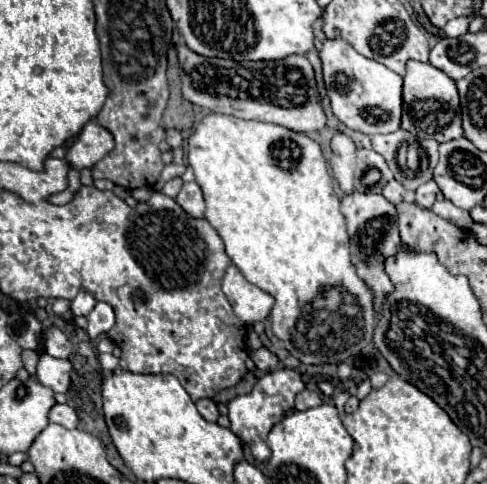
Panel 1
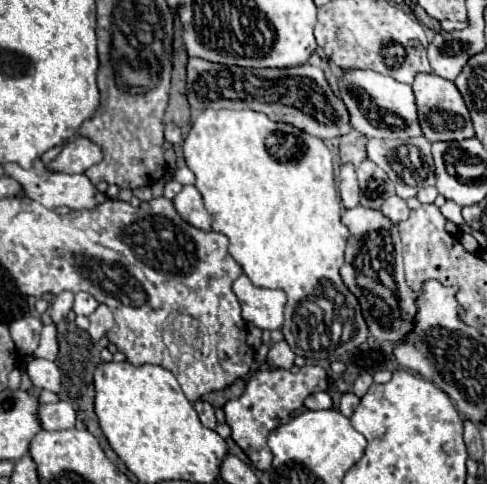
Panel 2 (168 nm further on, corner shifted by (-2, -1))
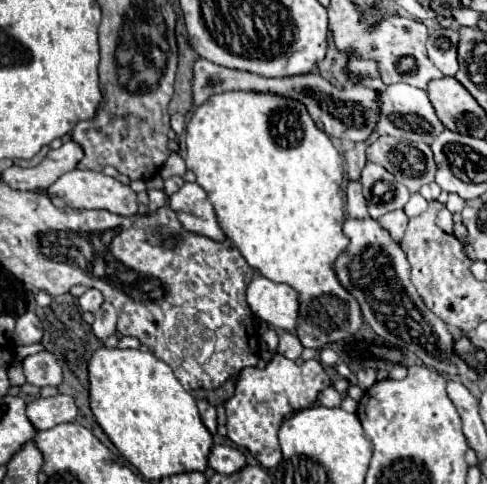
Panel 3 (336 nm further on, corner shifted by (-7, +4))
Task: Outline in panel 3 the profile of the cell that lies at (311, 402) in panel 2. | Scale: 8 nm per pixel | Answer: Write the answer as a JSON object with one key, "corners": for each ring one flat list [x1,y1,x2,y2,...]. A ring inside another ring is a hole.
{"corners":[[333,386,325,388,319,394,319,404,323,404,323,406,341,406,341,400,343,400,343,396]]}

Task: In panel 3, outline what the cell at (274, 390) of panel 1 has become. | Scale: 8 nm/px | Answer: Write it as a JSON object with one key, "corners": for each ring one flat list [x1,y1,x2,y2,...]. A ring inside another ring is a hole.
{"corners":[[275,354,271,362,261,368,243,368,235,384,235,394,225,402,227,410,227,438,241,448,247,448,255,460,265,468,275,468,281,460,277,432,285,416,309,408,317,402,317,394,331,386,321,362,307,360,297,366,293,360]]}

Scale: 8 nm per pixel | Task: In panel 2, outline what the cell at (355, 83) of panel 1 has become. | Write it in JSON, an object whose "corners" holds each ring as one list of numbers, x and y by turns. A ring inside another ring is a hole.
{"corners":[[342,69,342,75,338,79,338,95,350,113,352,129,364,133,366,137,410,139,422,135,418,127,412,87,396,81,394,77,378,75,378,71,370,69,354,69,354,71]]}

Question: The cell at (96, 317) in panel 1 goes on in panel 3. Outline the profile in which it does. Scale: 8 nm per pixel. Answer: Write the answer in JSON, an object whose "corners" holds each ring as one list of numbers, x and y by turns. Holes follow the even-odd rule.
{"corners":[[105,302,97,312,95,312,95,322,93,322,93,332,97,338,101,338,103,342,115,334,115,326,117,326,117,310]]}

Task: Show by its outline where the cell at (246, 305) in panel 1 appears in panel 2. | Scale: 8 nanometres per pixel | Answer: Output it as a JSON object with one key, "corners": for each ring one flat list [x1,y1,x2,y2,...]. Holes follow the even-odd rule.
{"corners":[[240,275,234,285,234,295,242,307,242,319,246,323,256,325,258,329,280,329,282,327,282,313,286,305,286,293,280,289,260,289,250,283,246,275]]}

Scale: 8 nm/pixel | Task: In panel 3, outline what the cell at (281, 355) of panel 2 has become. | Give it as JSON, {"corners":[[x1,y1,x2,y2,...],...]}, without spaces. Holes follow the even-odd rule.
{"corners":[[285,332,281,338,279,338,279,354,283,354,285,358,289,360,297,360,303,352,303,344,299,342,299,338,291,332]]}

